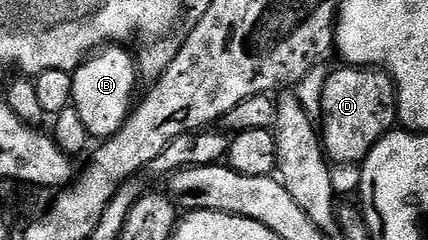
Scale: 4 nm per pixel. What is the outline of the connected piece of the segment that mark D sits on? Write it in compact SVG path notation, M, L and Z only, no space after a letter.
M346 65L330 71L324 83L320 136L323 150L331 162L357 165L372 147L395 128L398 121L398 89L394 79L384 69Z

